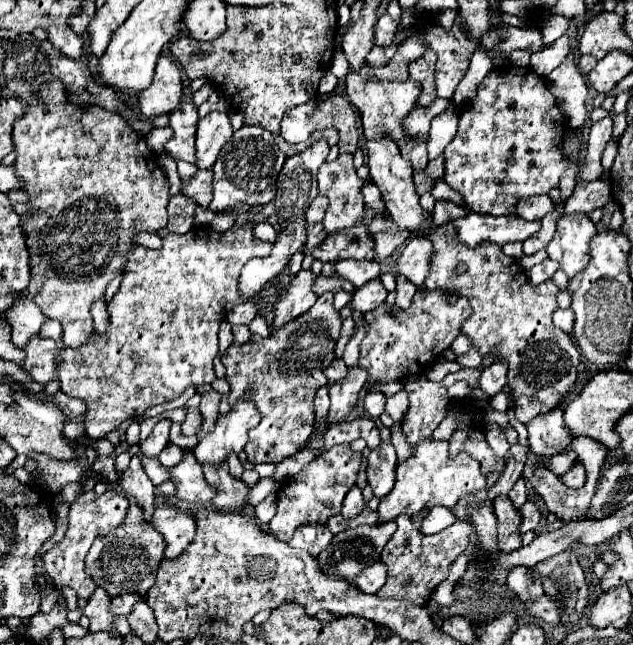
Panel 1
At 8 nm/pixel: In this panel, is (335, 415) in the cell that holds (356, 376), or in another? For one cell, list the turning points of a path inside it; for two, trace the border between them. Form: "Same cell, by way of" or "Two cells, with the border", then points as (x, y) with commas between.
Same cell, by way of (346, 397)

